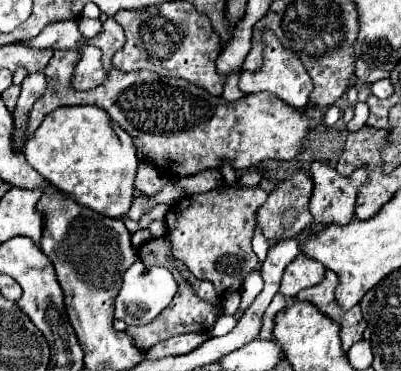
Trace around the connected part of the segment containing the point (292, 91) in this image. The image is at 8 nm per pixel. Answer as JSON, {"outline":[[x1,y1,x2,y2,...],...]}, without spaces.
{"outline":[[263,34,263,40,265,42,265,64,261,70,257,72,243,72,243,76,239,78,239,88,243,94,255,94,255,92,271,92,275,96,279,96,281,100,285,100,287,104,295,106,295,108,305,108,307,106,307,100,309,100,309,94,311,94,311,88,313,88,313,80,311,76,307,76,307,70,303,68,301,60,283,50,283,46,279,44,279,40,275,38,275,34]]}

